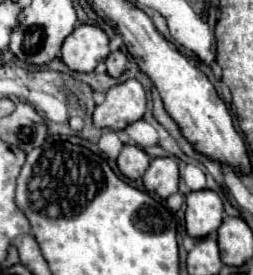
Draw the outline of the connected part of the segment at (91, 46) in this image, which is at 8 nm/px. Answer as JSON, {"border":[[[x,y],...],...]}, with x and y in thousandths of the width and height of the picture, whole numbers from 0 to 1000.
{"border":[[[312,91],[241,178],[241,222],[312,265],[360,265],[431,200],[431,142],[383,91]]]}

